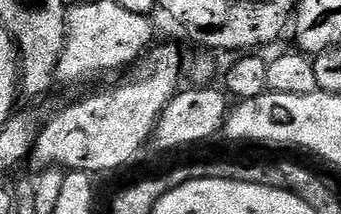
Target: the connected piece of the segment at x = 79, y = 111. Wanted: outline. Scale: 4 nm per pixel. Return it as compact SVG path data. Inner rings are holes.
M155 45L153 49L149 51L148 57L145 60L139 61L137 63L134 75L127 80L123 86L114 86L111 90L102 90L99 94L94 94L91 98L82 98L79 102L74 102L71 106L66 106L50 123L43 125L38 131L38 139L34 142L34 148L32 151L32 162L38 165L37 169L39 171L49 170L51 168L65 168L67 171L71 170L84 170L89 172L91 175L98 176L101 170L118 170L121 166L126 166L138 153L142 150L142 145L145 142L149 143L151 141L152 135L154 133L154 125L158 122L158 118L164 112L164 108L167 104L174 99L174 95L178 93L180 89L180 83L178 81L182 78L182 54L174 46L158 46Z

